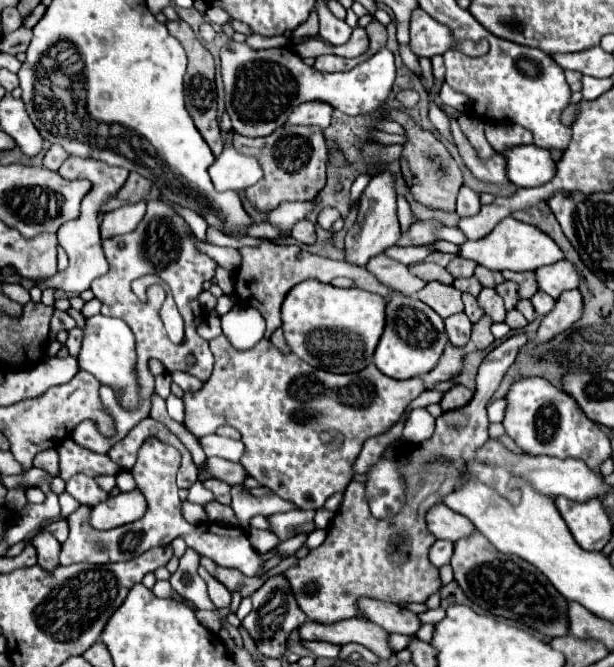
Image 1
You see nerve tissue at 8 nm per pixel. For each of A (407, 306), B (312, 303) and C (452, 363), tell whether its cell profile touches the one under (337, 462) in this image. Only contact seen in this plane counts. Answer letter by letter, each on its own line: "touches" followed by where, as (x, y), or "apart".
A: touches (391, 377)
B: touches (324, 370)
C: touches (422, 383)

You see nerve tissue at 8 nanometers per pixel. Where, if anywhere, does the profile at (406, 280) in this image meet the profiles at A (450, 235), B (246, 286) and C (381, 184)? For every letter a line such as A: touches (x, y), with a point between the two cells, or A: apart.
A: apart
B: touches (379, 279)
C: touches (373, 257)

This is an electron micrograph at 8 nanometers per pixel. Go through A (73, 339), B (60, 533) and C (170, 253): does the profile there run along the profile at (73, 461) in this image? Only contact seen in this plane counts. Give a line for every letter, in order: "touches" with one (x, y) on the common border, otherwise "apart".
A: apart
B: apart
C: touches (87, 447)

